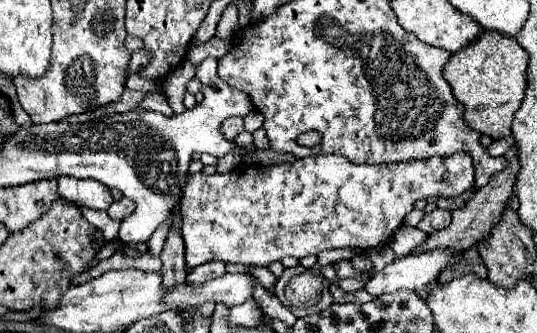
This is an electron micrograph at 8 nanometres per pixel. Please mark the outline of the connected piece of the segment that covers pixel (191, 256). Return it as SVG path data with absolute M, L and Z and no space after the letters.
M458 151L448 157L430 157L430 159L412 159L412 161L400 161L400 163L384 163L384 165L354 165L346 157L340 155L316 155L316 157L306 157L306 159L296 159L288 163L278 163L278 165L240 165L232 169L230 173L224 175L204 175L196 173L188 177L188 185L184 187L182 195L182 205L180 205L180 215L182 215L182 237L186 243L184 251L184 261L186 267L192 269L196 265L208 263L208 261L224 261L224 263L244 263L244 265L260 265L268 267L272 261L280 261L286 255L292 255L296 259L302 259L306 255L318 255L320 251L326 249L342 249L342 247L352 247L352 249L374 249L378 245L386 245L392 237L392 233L402 225L404 217L414 209L414 203L418 199L428 199L428 197L456 197L462 195L466 189L474 185L474 165L472 157L464 151Z

